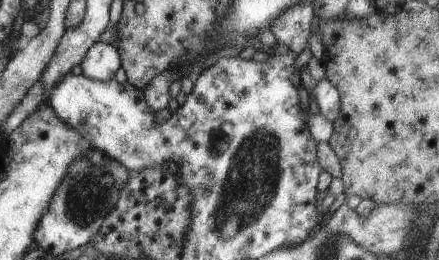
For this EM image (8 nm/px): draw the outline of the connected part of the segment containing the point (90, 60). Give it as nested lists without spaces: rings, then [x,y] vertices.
[[[109,43],[91,45],[79,63],[81,76],[95,81],[111,81],[120,67],[118,53]]]

